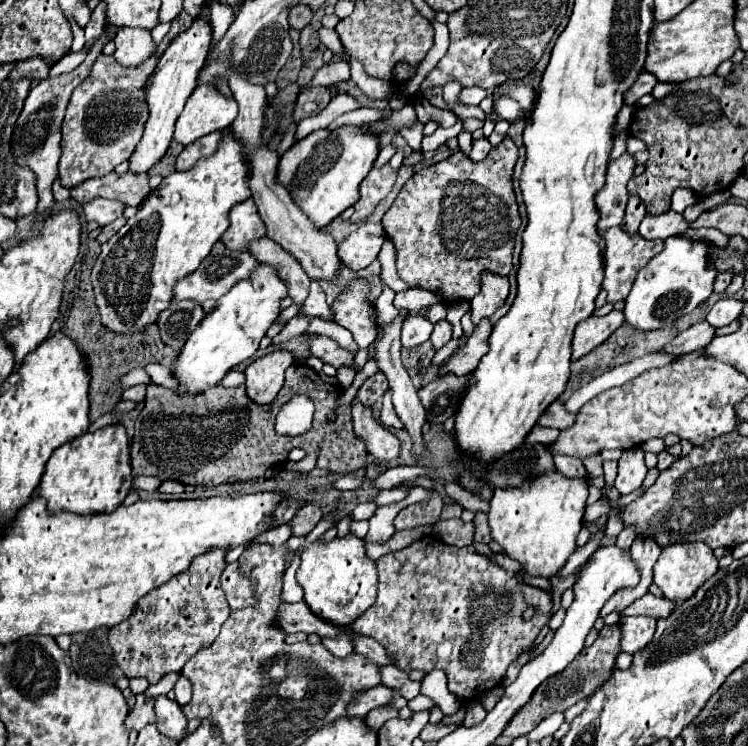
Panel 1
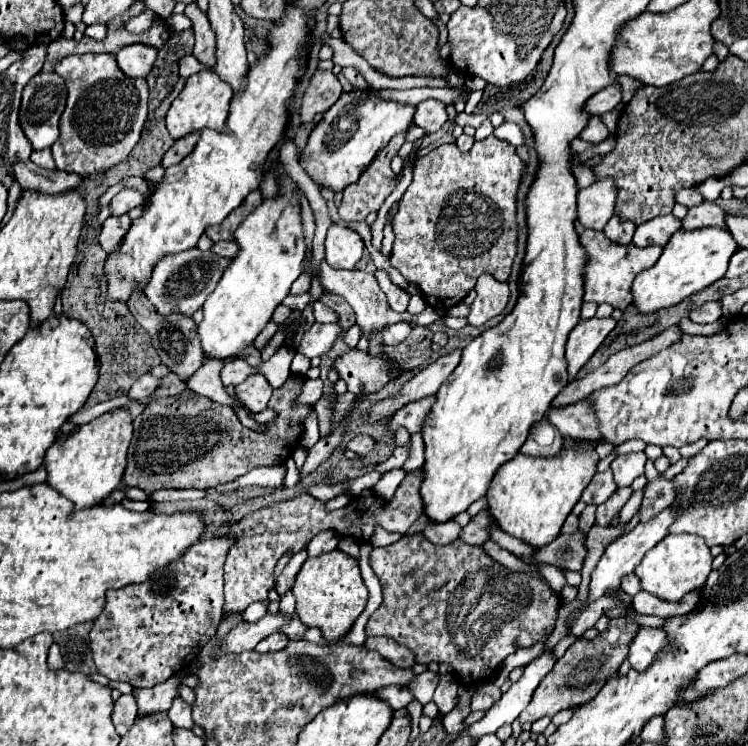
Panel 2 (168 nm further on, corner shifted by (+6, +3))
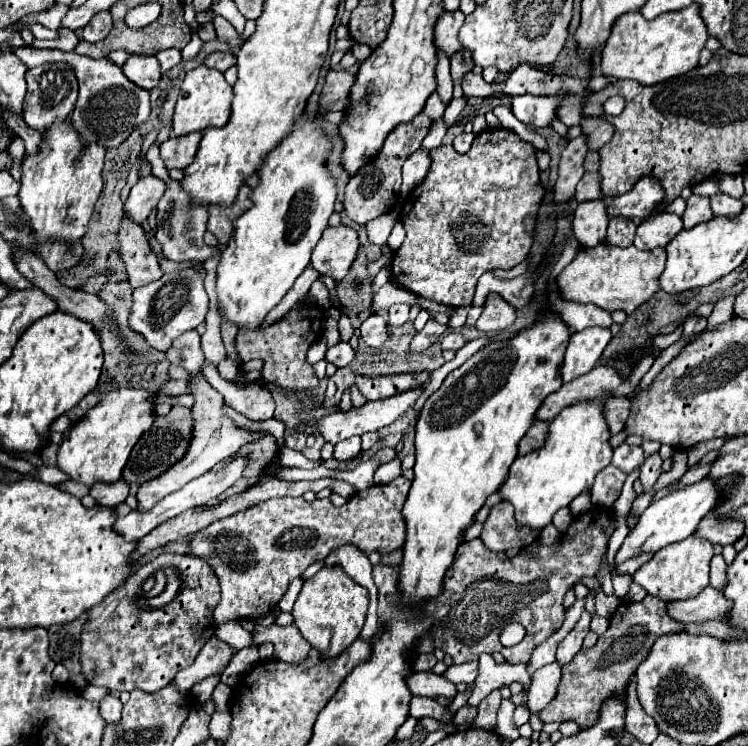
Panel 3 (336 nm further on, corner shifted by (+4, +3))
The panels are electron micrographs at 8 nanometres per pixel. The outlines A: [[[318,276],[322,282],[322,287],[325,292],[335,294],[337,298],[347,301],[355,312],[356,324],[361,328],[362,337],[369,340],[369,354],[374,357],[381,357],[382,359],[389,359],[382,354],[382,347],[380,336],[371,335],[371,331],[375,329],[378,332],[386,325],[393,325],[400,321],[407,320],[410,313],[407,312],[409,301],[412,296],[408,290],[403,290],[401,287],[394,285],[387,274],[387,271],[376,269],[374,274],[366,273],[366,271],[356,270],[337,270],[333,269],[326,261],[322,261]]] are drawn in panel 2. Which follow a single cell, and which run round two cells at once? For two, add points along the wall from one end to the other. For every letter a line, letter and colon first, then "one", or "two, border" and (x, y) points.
A: two, border (374, 273), (374, 277), (382, 290), (384, 301), (394, 311), (406, 312)

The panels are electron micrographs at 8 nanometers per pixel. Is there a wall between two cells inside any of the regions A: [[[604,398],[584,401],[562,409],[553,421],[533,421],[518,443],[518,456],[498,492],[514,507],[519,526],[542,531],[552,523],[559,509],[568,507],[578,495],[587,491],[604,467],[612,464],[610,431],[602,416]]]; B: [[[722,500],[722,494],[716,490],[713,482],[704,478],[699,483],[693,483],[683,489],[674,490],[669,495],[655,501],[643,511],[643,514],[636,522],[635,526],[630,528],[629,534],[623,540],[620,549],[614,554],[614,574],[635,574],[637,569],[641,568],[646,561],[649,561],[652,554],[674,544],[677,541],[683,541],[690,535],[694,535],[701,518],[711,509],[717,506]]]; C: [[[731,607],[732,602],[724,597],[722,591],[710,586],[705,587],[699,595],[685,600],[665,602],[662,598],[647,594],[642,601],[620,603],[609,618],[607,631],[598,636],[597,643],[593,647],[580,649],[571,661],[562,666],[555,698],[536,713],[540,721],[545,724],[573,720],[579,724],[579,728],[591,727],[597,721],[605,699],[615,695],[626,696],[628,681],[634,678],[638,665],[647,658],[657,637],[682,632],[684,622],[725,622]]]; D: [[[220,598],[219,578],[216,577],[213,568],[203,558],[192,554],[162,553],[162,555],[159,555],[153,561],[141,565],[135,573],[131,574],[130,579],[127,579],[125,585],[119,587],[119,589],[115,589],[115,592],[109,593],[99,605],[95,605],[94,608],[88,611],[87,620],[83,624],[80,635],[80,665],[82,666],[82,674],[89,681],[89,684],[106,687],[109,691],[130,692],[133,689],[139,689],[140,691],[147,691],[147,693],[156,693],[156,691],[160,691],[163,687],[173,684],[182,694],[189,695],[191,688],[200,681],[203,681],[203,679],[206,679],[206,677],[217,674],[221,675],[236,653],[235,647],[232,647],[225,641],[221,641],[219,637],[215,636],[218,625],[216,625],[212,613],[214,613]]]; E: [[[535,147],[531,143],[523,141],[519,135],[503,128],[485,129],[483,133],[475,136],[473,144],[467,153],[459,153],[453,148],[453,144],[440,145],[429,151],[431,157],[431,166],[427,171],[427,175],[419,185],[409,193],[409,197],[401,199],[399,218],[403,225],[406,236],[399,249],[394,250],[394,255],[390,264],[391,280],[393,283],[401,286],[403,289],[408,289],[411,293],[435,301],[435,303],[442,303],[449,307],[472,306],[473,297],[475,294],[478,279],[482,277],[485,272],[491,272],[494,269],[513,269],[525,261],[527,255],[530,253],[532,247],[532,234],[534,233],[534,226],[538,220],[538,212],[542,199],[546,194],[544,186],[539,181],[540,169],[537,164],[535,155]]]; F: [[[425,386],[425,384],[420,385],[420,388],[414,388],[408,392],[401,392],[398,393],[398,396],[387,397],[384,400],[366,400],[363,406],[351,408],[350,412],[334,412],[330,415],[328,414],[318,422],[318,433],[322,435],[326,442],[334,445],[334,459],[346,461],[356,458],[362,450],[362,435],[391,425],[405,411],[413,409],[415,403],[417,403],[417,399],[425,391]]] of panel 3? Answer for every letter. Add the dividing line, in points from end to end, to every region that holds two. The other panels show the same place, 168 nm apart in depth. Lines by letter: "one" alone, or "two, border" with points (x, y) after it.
A: two, border (550, 422), (543, 446), (518, 456)
B: two, border (651, 554), (649, 552), (642, 552), (614, 566)
C: two, border (667, 602), (665, 605), (666, 612), (681, 624)
D: two, border (214, 634), (198, 651), (192, 662), (182, 668), (172, 678), (172, 683)
E: one
F: two, border (361, 436), (350, 436), (334, 445)

